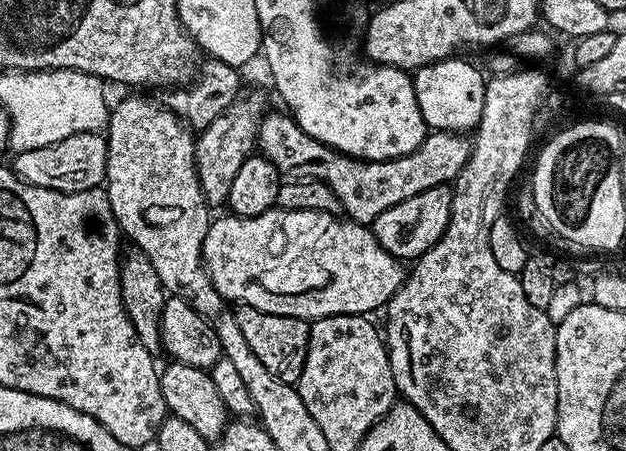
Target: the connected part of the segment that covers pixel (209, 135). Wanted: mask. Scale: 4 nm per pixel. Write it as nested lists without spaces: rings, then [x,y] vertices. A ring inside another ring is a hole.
[[[259,92],[242,94],[233,100],[226,111],[219,113],[211,125],[207,125],[196,136],[193,144],[193,156],[197,166],[199,185],[203,189],[205,202],[210,205],[228,204],[231,193],[231,181],[235,181],[235,173],[243,166],[257,147],[257,130],[261,128],[261,120],[266,114],[265,99]]]

